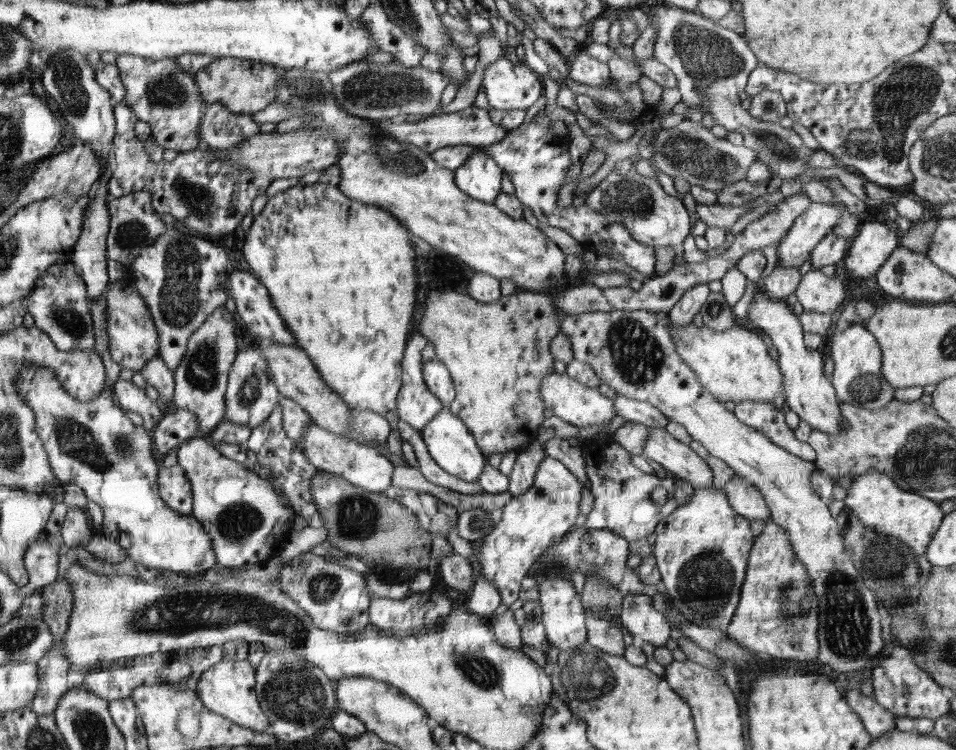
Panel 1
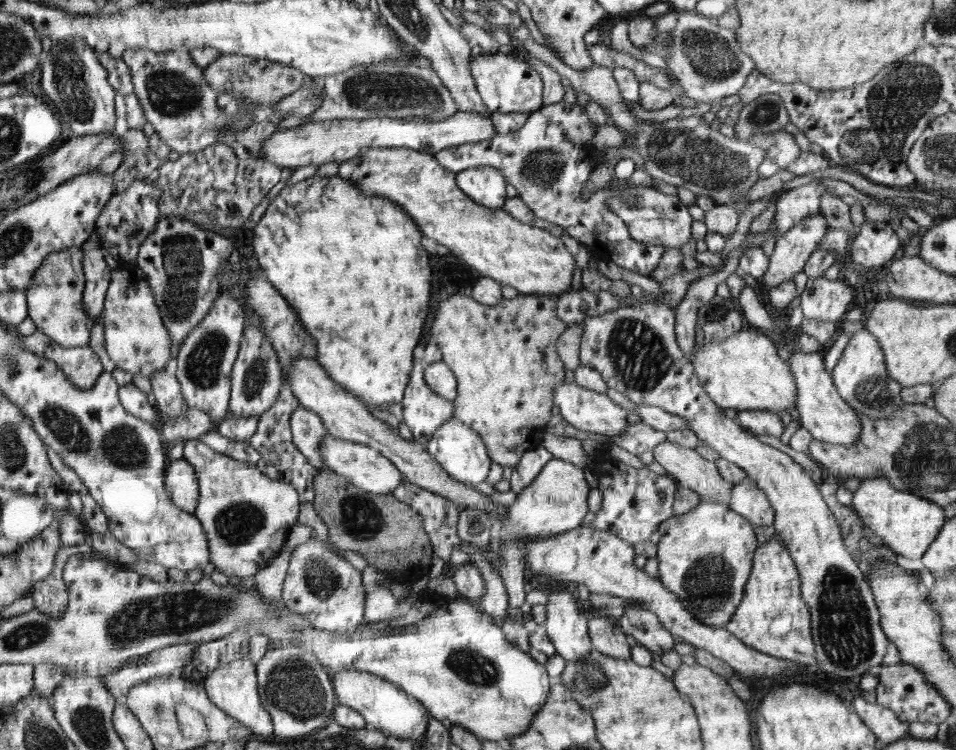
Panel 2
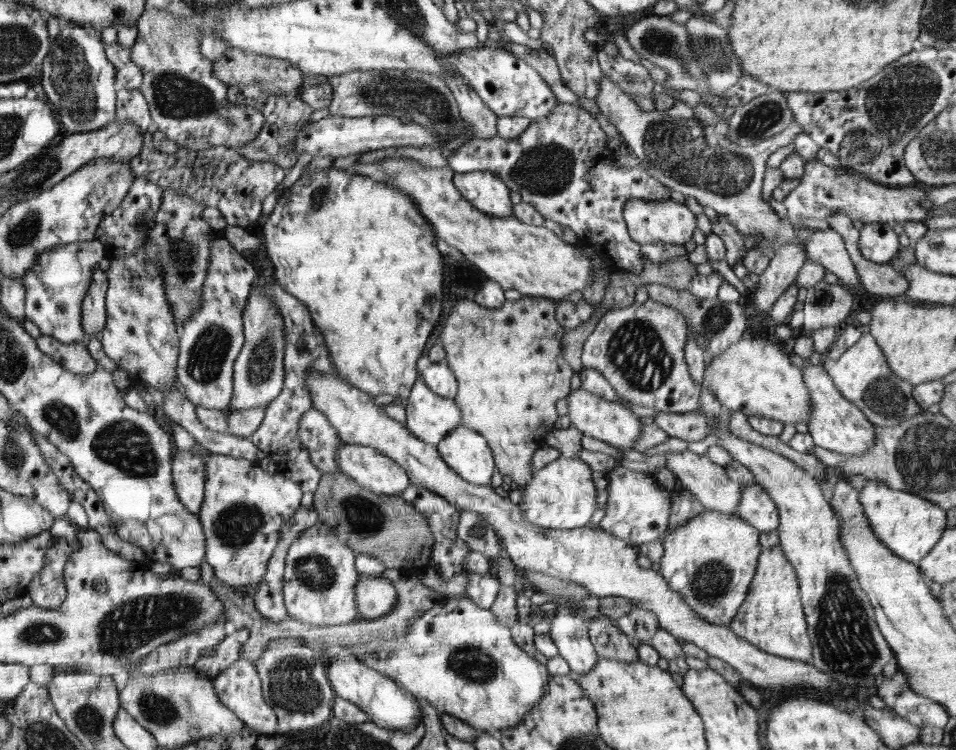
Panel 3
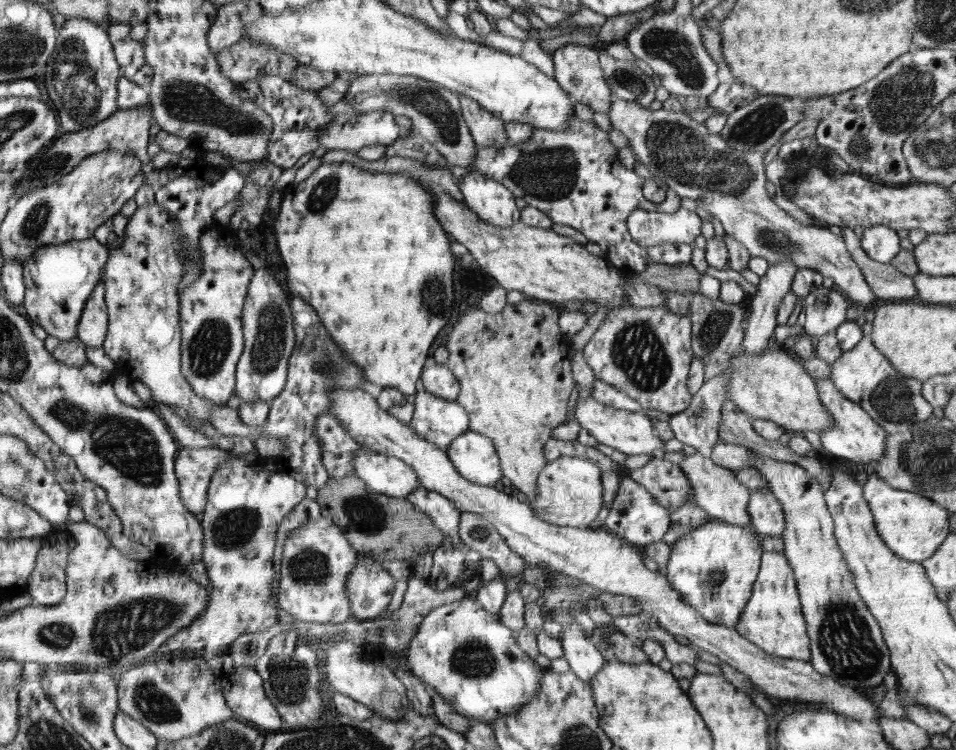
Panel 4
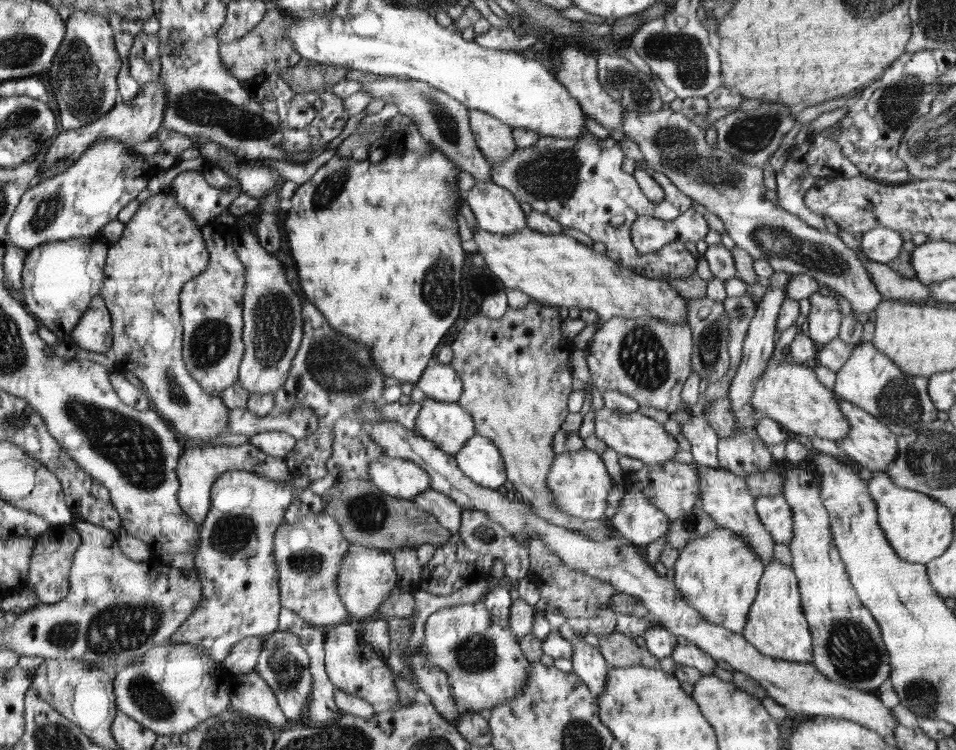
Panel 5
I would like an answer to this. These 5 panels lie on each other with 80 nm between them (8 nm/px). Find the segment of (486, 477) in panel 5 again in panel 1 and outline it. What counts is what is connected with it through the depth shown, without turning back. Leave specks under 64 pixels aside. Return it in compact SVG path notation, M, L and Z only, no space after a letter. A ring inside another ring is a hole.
M442 409L426 426L421 430L421 436L427 446L432 460L456 478L466 482L477 482L484 463L488 461L486 455L480 450L474 435L466 428L461 417L454 413L450 414L449 409Z

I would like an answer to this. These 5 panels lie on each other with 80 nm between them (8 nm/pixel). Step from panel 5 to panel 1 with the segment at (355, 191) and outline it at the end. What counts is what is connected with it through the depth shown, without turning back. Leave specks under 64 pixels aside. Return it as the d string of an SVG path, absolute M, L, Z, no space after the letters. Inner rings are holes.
M322 180L310 185L294 185L293 187L276 193L270 197L260 212L254 216L253 224L248 230L246 241L242 252L244 259L250 266L250 272L253 272L261 284L264 284L276 311L283 318L287 329L293 332L299 348L307 352L310 361L320 373L320 377L334 391L338 392L342 400L351 408L351 410L360 412L361 410L371 410L382 415L389 423L391 430L396 430L398 414L396 414L397 396L401 392L401 386L404 382L402 375L405 370L402 369L402 360L404 360L405 346L409 339L410 331L414 331L414 322L416 322L416 304L420 306L420 298L416 296L416 290L420 292L420 283L416 278L416 252L412 252L412 240L408 238L408 229L400 225L399 220L393 217L391 212L378 208L373 204L364 204L350 198L337 187L333 180Z

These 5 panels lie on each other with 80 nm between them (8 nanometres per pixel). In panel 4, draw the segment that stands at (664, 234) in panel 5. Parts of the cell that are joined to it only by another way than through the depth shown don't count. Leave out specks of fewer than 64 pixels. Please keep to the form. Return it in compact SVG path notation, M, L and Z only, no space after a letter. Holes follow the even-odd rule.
M683 207L671 213L634 209L628 215L627 228L638 246L655 247L666 242L690 245L701 234L702 221L696 211Z

